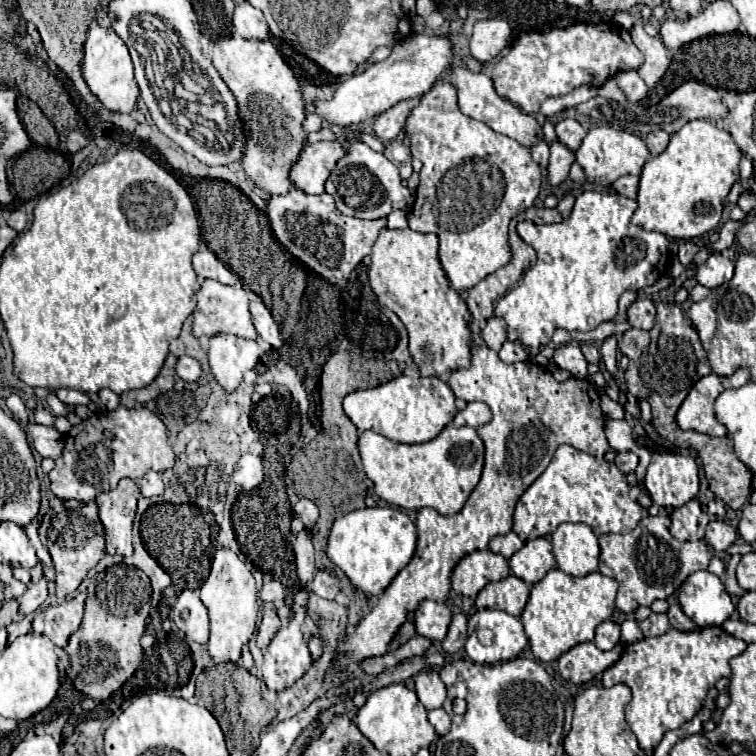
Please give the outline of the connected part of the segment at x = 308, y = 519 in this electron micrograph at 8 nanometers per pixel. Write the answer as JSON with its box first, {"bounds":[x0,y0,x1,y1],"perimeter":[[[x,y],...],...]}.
{"bounds":[292,499,318,531],"perimeter":[[[300,499],[292,509],[294,509],[294,517],[298,517],[304,523],[306,531],[310,531],[318,519],[318,507],[310,499]]]}

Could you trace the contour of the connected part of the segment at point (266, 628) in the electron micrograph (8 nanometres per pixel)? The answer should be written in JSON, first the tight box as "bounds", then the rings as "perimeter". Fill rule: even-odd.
{"bounds":[256,609,280,649],"perimeter":[[[264,609],[264,613],[262,613],[262,623],[260,623],[258,635],[256,635],[256,645],[258,645],[260,649],[268,647],[270,641],[274,639],[274,635],[278,633],[278,629],[280,629],[280,619],[278,619],[276,611],[274,611],[274,609]]]}

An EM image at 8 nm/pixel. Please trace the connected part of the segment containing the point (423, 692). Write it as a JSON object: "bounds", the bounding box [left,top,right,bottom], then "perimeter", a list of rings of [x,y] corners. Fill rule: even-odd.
{"bounds":[414,669,446,709],"perimeter":[[[424,669],[414,677],[418,699],[426,709],[438,709],[442,707],[446,699],[446,687],[438,675],[436,669]]]}

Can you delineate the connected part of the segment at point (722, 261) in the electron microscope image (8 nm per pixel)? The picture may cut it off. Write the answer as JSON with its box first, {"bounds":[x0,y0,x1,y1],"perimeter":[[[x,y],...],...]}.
{"bounds":[696,253,734,289],"perimeter":[[[714,253],[708,257],[706,263],[702,263],[696,271],[696,281],[708,289],[720,287],[722,283],[730,281],[734,275],[734,263],[726,257],[722,257],[720,253]]]}

